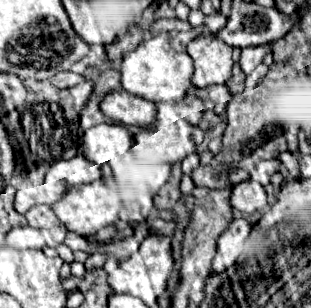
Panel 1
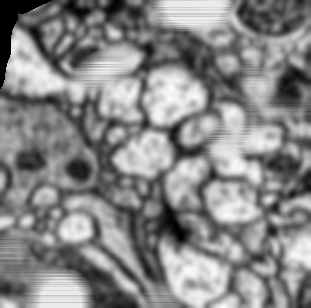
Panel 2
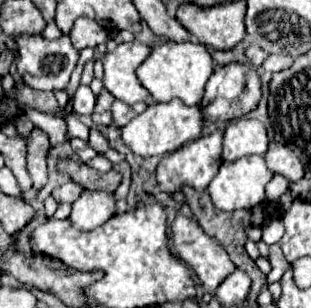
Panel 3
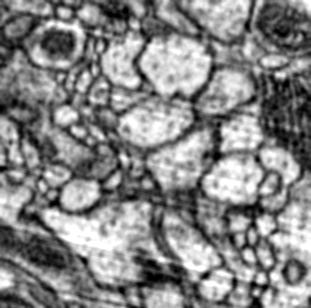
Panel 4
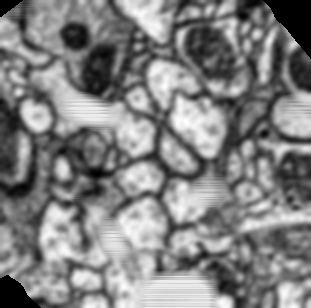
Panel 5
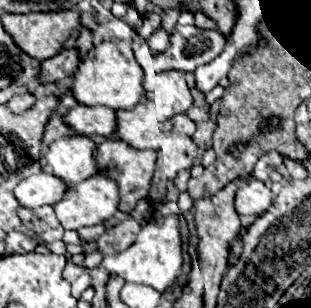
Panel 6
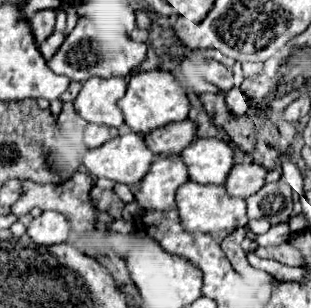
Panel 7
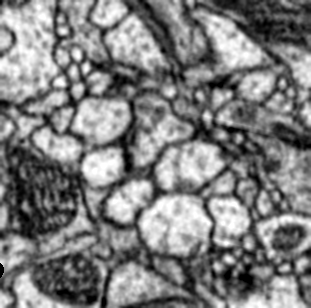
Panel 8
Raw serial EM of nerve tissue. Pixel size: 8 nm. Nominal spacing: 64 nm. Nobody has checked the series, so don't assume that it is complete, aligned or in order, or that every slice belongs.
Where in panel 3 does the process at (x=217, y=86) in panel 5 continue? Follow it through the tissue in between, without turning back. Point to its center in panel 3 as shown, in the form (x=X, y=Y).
(x=48, y=66)

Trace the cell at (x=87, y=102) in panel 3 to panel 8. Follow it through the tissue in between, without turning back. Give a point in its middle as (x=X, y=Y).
(x=262, y=202)

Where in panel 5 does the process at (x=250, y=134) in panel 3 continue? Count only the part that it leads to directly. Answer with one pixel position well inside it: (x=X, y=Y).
(x=185, y=202)

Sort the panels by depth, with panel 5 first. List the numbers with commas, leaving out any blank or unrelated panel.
5, 7, 2, 6, 1, 8, 4, 3

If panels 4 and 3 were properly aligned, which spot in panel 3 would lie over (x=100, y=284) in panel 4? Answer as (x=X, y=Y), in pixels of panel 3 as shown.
(x=114, y=300)

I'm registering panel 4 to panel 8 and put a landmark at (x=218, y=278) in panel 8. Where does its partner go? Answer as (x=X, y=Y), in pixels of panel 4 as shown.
(x=136, y=10)

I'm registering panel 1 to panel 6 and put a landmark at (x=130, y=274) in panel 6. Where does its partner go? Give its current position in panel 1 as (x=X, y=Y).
(x=124, y=286)

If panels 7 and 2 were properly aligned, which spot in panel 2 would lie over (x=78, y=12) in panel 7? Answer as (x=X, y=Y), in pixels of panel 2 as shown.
(x=92, y=14)

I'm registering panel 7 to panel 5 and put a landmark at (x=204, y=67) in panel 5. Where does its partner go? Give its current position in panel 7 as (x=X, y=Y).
(x=106, y=66)

